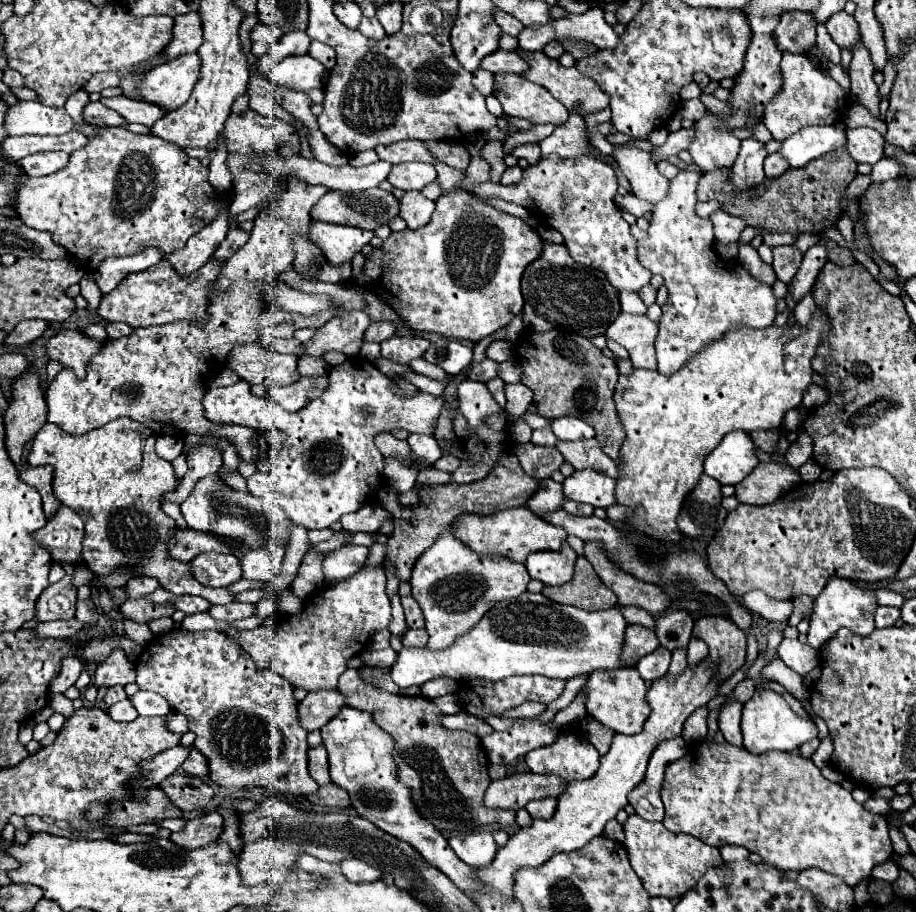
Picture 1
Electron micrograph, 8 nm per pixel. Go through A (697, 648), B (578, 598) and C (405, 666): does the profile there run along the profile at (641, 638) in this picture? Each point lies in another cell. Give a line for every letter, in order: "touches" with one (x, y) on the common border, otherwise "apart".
A: apart
B: apart
C: touches (622, 647)

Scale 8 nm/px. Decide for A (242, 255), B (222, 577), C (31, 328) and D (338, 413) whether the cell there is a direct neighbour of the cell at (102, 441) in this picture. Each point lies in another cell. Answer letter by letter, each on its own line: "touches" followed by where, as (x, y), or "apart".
A: touches (103, 425)
B: touches (202, 583)
C: apart
D: apart

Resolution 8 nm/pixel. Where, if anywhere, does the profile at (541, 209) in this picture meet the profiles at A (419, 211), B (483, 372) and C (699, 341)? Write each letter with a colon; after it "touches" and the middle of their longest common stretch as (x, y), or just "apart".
A: apart
B: apart
C: touches (640, 261)

